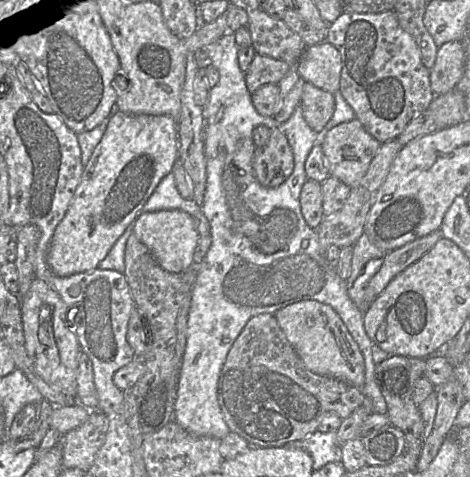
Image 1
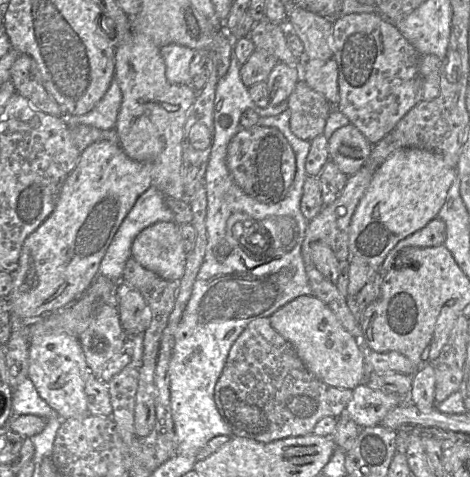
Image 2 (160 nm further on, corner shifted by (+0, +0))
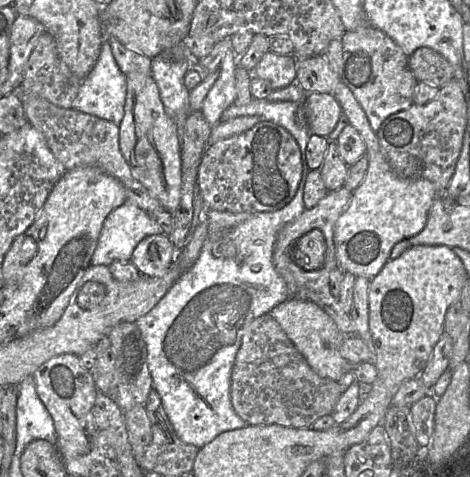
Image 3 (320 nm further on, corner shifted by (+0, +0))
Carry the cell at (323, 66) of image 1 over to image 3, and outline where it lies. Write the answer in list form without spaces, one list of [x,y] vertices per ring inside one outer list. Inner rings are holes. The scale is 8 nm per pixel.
[[[340,81],[333,96],[362,136],[369,167],[362,183],[353,191],[348,207],[339,217],[334,232],[338,266],[356,277],[374,278],[390,259],[393,246],[399,241],[417,235],[427,224],[434,200],[439,196],[435,185],[427,179],[405,180],[390,168],[381,150],[379,138],[370,126],[366,113],[351,90]]]

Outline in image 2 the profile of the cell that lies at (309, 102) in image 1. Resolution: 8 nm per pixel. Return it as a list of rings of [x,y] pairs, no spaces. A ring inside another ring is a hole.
[[[300,78],[288,98],[290,128],[300,139],[311,141],[323,134],[332,104]]]

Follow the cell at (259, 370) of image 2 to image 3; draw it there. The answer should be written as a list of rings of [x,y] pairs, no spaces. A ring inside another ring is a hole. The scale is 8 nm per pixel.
[[[270,314],[258,317],[246,330],[232,368],[230,398],[235,412],[248,425],[277,424],[293,428],[311,428],[317,419],[333,412],[345,390],[338,382],[320,377],[309,366]]]

